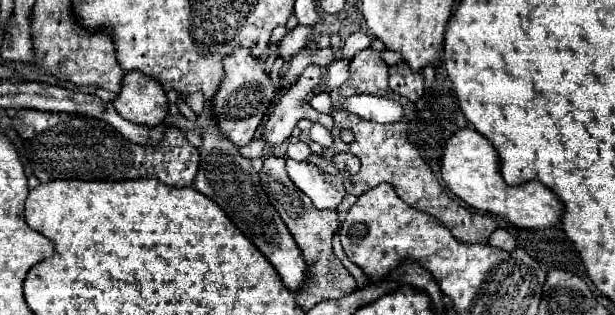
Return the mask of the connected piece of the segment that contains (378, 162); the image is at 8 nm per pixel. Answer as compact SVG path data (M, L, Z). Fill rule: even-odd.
M334 110L332 112L334 118L334 128L332 138L334 144L330 148L324 148L322 154L310 154L308 162L316 164L320 170L326 170L330 174L338 174L338 170L332 166L330 158L338 152L352 152L360 158L362 168L356 176L346 176L344 178L344 186L348 194L360 196L366 190L388 182L396 188L398 196L410 204L412 208L418 208L434 218L438 218L446 228L450 228L450 232L460 240L460 242L488 242L488 236L498 228L498 220L494 216L488 214L480 214L472 208L468 208L466 204L462 204L458 198L454 198L452 194L446 194L446 188L438 182L438 178L434 176L434 172L430 170L430 166L426 164L426 160L420 156L420 152L410 144L408 140L408 122L396 122L396 124L376 124L370 120L364 120L352 112L346 110ZM342 128L350 128L354 132L354 142L346 144L340 140L338 132ZM352 180L352 182L350 182Z

